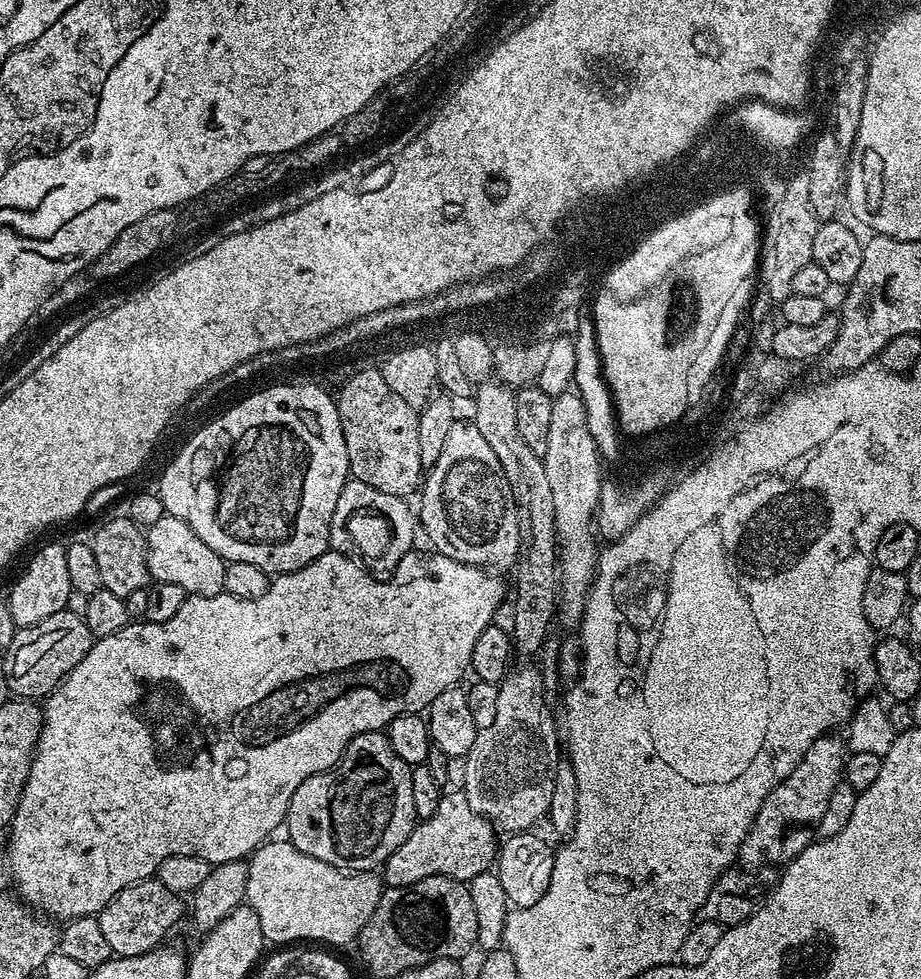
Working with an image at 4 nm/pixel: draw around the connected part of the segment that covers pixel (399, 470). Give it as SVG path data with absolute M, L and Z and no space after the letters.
M375 368L356 372L335 393L336 409L342 426L342 438L346 438L346 454L351 479L366 482L382 494L394 494L405 498L417 495L425 475L426 466L418 451L417 409L411 408L399 394L390 390L386 378Z

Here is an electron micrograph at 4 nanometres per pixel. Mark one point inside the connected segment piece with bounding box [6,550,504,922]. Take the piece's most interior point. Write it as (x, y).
(189, 736)

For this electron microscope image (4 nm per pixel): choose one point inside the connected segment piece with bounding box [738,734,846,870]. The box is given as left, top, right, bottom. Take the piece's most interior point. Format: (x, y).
(791, 814)

